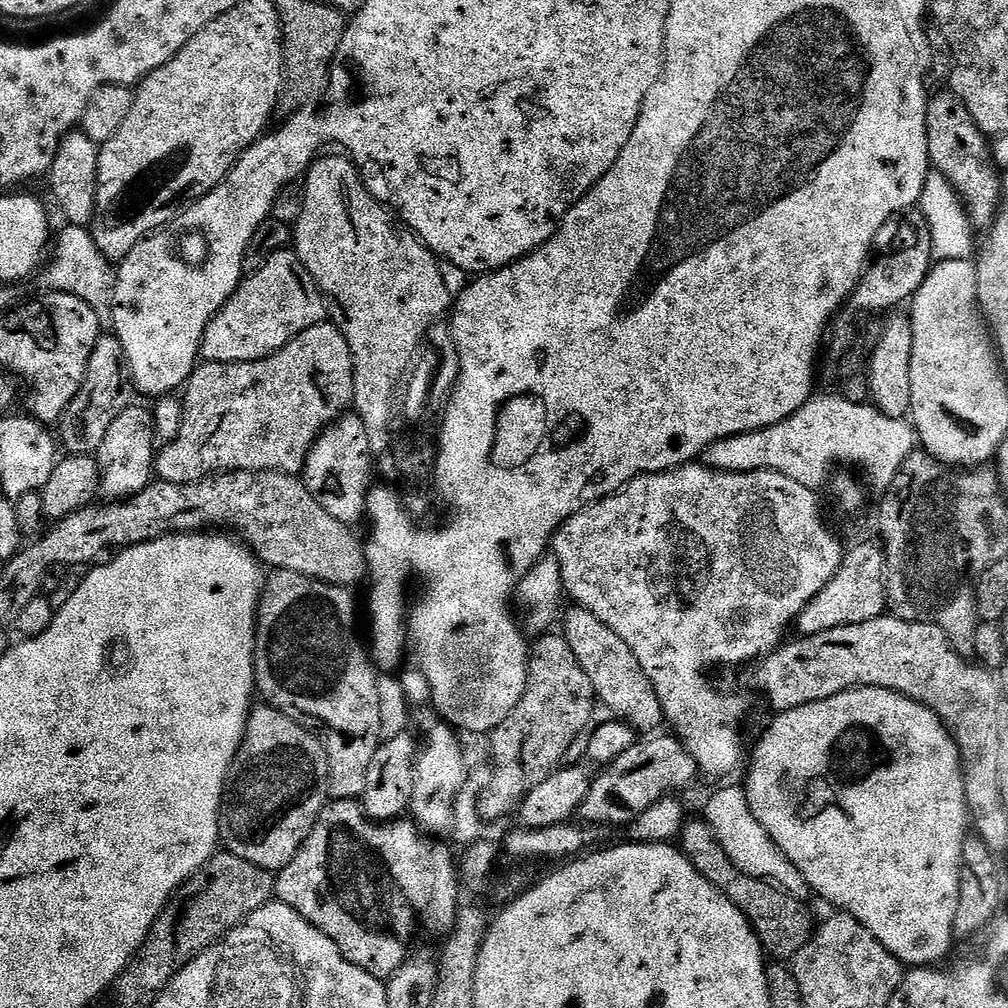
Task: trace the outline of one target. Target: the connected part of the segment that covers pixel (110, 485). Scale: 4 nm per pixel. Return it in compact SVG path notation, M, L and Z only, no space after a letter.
M121 407L116 417L110 422L110 426L106 430L104 440L98 449L98 488L102 493L105 492L109 501L123 500L129 496L135 495L148 487L150 480L148 476L154 468L154 433L150 423L150 412L144 408L128 408Z

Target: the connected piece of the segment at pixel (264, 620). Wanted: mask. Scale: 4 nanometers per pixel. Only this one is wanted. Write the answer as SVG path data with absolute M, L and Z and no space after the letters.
M285 568L271 569L263 581L260 589L260 602L256 605L256 646L254 649L254 684L259 695L261 692L268 699L265 701L271 707L277 708L280 712L292 717L293 720L299 720L314 729L316 735L324 744L324 753L328 759L328 783L331 795L338 800L359 797L360 791L364 788L366 766L370 766L370 758L374 758L374 754L380 749L382 743L378 686L376 685L378 672L370 659L369 649L365 645L363 648L360 645L359 638L356 637L356 628L352 625L352 612L348 609L344 596L345 593L341 589L330 584L323 584L312 576L303 576L294 570L286 570Z

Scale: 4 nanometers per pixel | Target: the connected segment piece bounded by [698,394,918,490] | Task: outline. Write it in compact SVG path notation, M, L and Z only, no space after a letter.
M816 394L794 415L774 426L706 446L698 460L716 472L777 472L813 490L820 490L828 475L830 480L835 464L853 464L868 475L869 485L887 490L917 444L918 437L907 419L886 418L870 402L850 402L843 394Z

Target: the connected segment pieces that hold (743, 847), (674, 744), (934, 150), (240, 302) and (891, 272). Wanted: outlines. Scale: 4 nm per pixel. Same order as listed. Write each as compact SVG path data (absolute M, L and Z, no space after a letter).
M743 787L718 789L709 798L702 816L708 821L710 830L714 830L714 838L718 838L722 850L726 850L726 858L730 858L730 862L734 862L734 866L738 866L742 874L750 874L750 878L767 880L768 883L775 884L780 891L788 892L799 900L809 899L810 889L806 878L802 878L802 870L798 870L798 866L794 866L794 862L790 862L790 858L786 858L786 854L778 850L770 834L762 830L762 822L754 818L754 810L750 810L748 794Z
M667 735L637 739L635 744L601 771L605 771L601 776L593 775L590 790L578 811L579 819L593 826L631 825L637 816L641 816L657 800L676 794L679 788L686 787L698 776L696 763L690 758L683 743L675 735Z
M944 90L937 96L935 93L929 99L926 110L926 138L929 165L950 182L964 205L964 212L973 229L991 228L996 220L996 212L1000 209L1000 172L996 168L988 168L988 163L993 163L994 160L988 138L972 119L966 102L959 100L951 90Z
M295 251L276 252L212 317L200 342L200 356L213 364L241 364L270 356L298 332L319 324L326 316L326 300Z
M919 207L909 208L899 217L900 225L896 228L896 249L889 256L884 256L876 265L870 268L873 284L861 282L850 297L850 308L856 312L884 312L891 313L900 303L911 301L916 291L922 286L928 272L932 269L934 257L930 242L930 226L926 218L920 213Z

